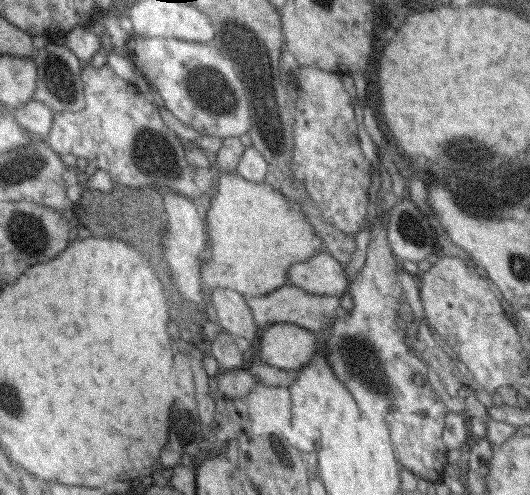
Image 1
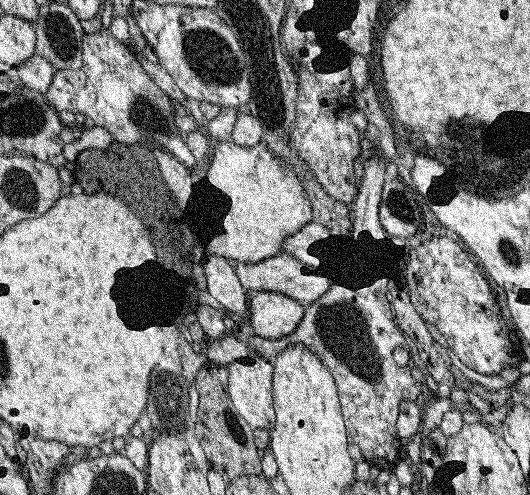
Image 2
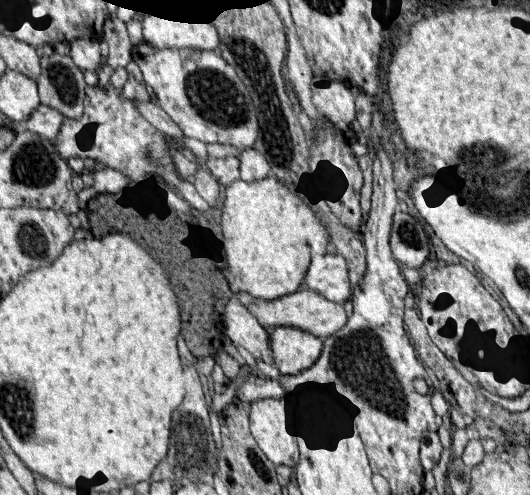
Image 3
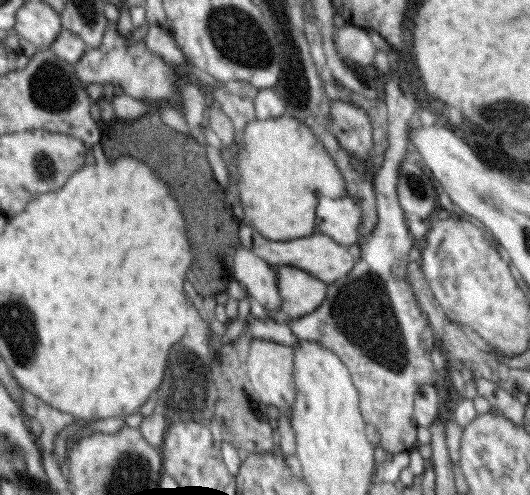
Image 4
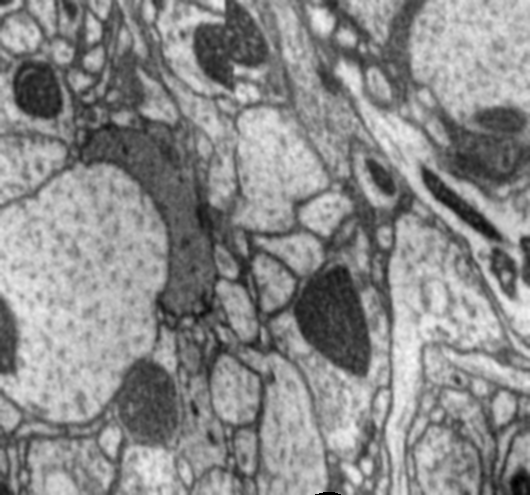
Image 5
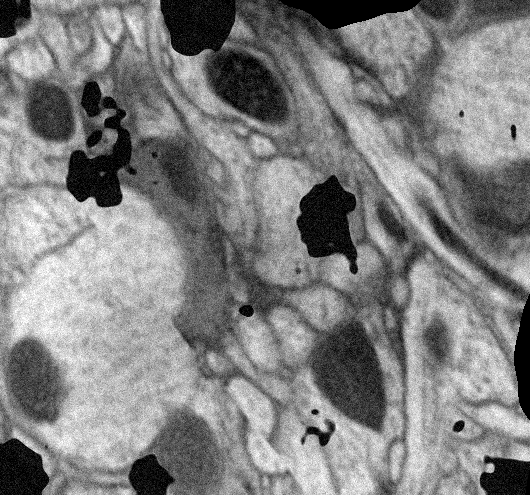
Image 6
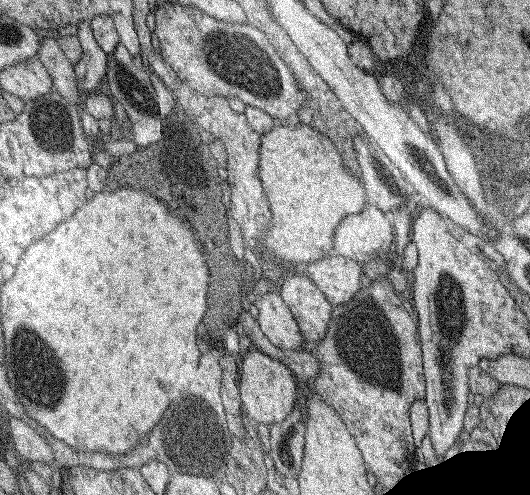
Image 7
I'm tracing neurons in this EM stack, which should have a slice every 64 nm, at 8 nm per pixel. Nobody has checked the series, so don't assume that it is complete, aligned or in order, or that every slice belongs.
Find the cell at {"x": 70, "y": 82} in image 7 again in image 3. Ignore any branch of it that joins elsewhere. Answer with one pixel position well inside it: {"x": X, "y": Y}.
{"x": 19, "y": 56}

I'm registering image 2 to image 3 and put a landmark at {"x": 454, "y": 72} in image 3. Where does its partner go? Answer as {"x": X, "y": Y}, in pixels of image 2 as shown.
{"x": 454, "y": 47}

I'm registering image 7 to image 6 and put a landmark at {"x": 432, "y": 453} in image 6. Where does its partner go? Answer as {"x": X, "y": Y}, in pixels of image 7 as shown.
{"x": 452, "y": 411}

